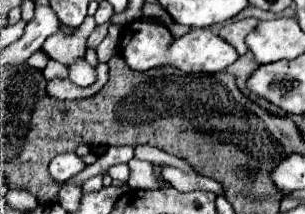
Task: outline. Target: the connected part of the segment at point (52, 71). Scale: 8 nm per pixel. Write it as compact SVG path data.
M50 58L48 63L43 70L43 74L47 81L55 78L66 79L69 78L68 68L64 64Z

